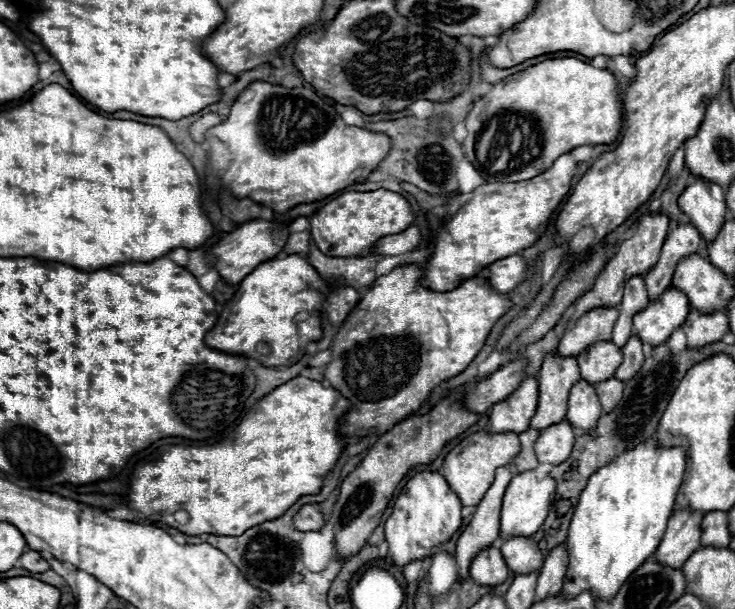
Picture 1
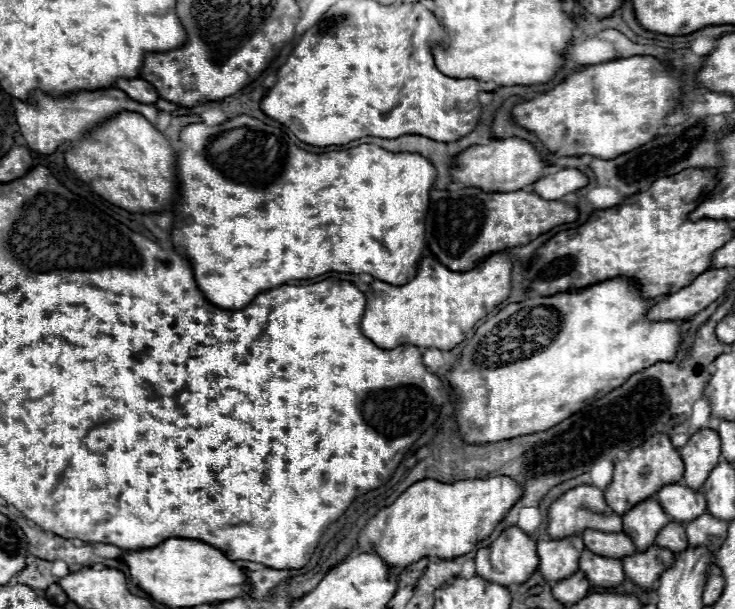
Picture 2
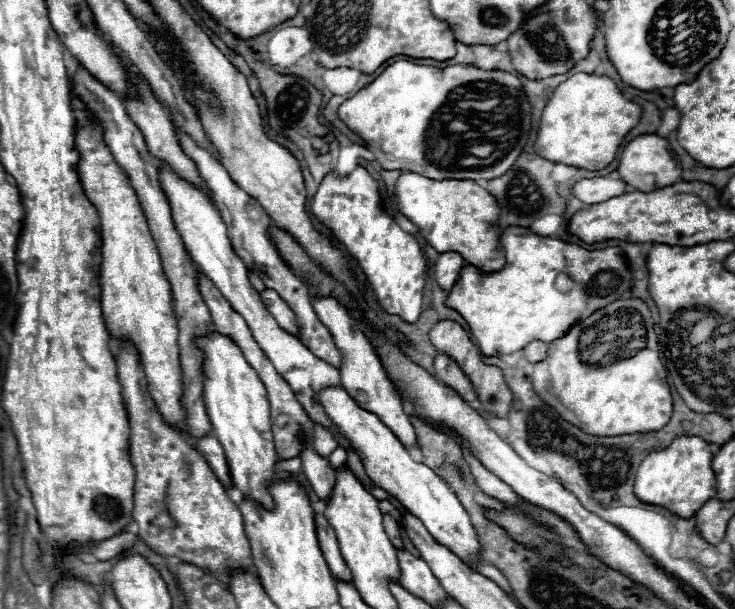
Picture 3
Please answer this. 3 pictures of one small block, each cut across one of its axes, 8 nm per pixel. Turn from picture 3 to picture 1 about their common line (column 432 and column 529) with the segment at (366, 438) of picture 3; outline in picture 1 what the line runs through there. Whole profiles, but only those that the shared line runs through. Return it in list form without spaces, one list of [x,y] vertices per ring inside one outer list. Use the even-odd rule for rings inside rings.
[[[532,470],[514,476],[512,482],[506,488],[504,502],[502,502],[500,538],[506,540],[506,538],[512,538],[512,536],[532,536],[534,532],[538,532],[540,526],[544,524],[546,516],[548,516],[554,494],[556,494],[556,486],[554,486],[554,480],[550,476],[538,480]]]

